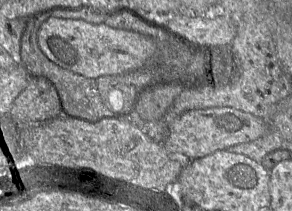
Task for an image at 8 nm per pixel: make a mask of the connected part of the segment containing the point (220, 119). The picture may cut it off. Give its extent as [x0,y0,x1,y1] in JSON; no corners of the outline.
[162,107,266,159]

